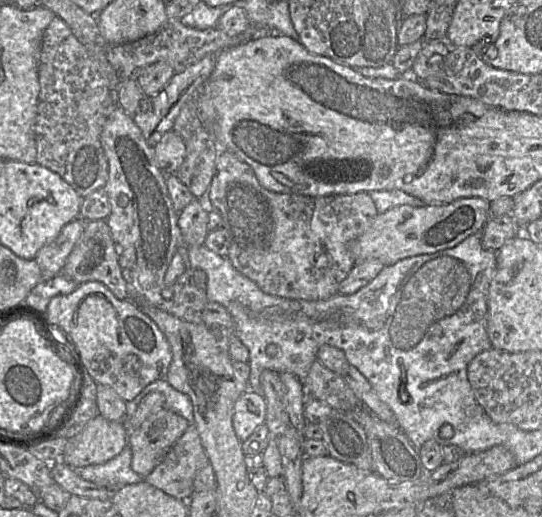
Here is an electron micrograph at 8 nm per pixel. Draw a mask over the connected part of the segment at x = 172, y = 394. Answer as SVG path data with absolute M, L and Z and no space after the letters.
M165 379L156 380L148 384L132 401L126 402L125 417L130 418L142 398L153 391L158 391L164 396L164 408L180 415L189 424L193 424L193 411L189 397L174 389Z

